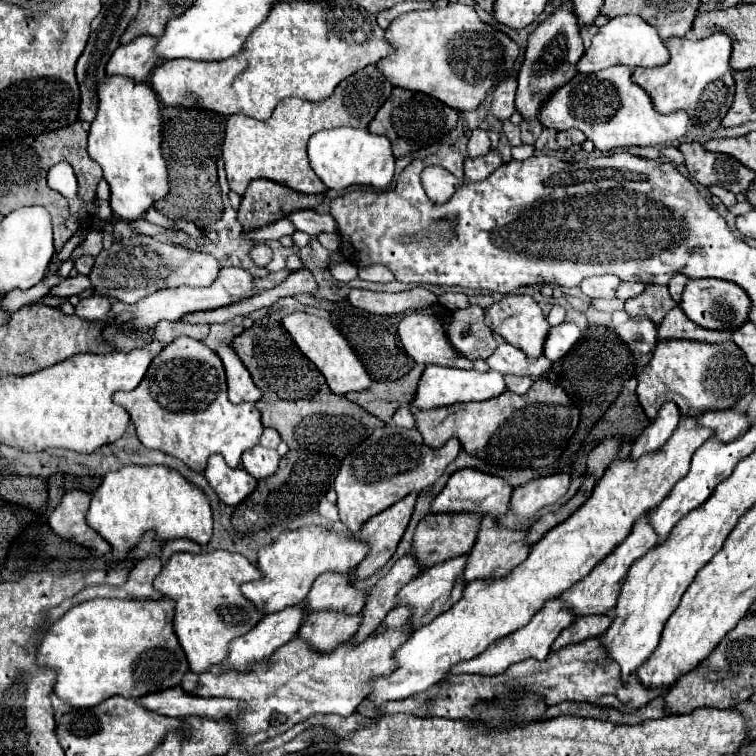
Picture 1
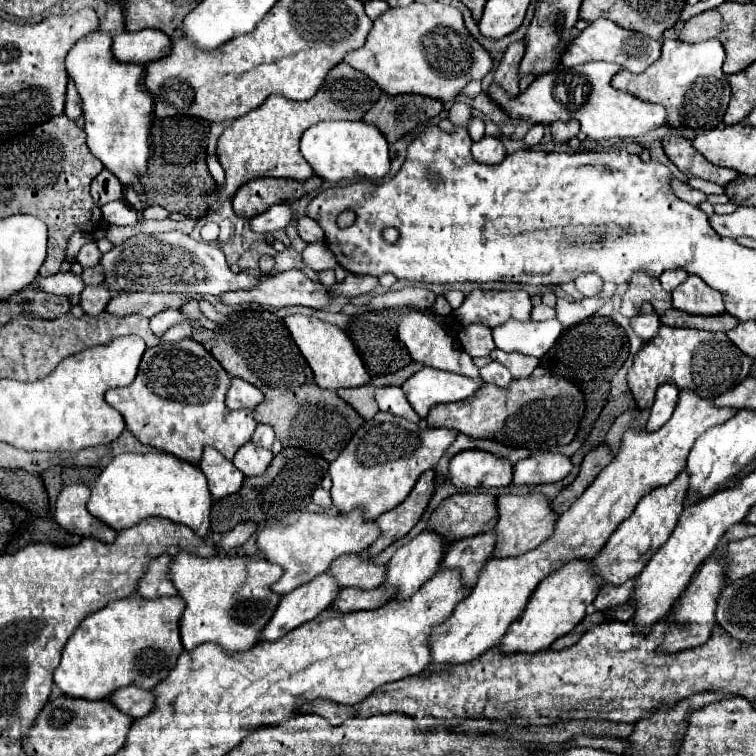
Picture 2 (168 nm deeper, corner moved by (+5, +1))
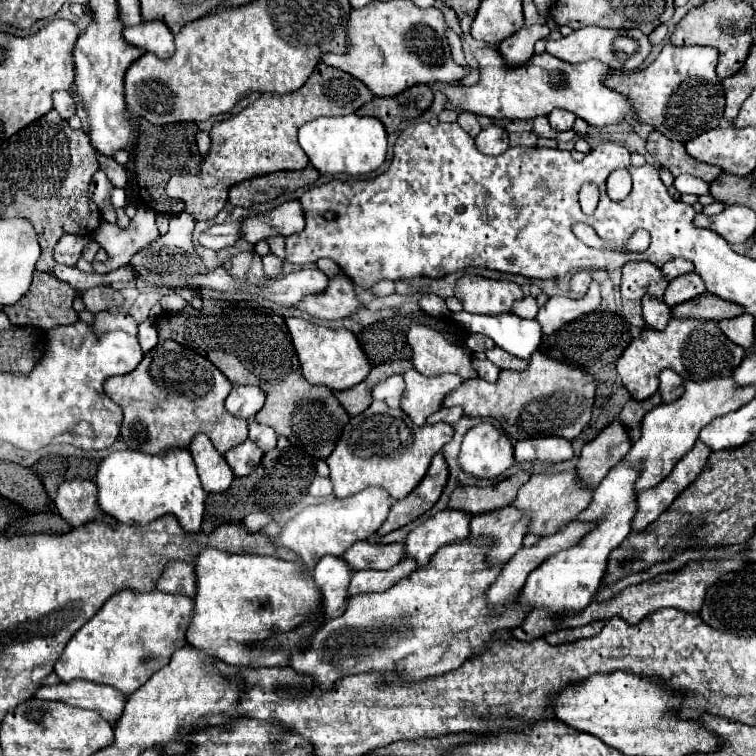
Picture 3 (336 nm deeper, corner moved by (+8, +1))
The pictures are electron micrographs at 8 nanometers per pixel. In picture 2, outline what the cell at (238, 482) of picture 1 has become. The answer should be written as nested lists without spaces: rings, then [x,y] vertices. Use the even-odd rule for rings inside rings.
[[[204,447],[198,465],[208,479],[208,489],[214,499],[222,499],[236,493],[244,481],[244,475],[214,447]]]

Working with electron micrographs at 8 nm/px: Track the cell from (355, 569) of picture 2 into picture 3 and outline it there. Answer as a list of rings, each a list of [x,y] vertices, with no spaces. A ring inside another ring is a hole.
[[[357,541],[351,545],[343,561],[353,569],[353,571],[363,571],[363,569],[375,569],[375,571],[385,571],[397,565],[403,559],[403,543],[393,543],[393,545],[371,545],[369,541]]]

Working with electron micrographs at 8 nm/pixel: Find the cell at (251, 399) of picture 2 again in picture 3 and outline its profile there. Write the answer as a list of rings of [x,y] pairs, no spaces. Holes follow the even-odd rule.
[[[237,385],[231,389],[225,399],[225,409],[241,419],[253,419],[255,413],[263,407],[265,393],[253,385]]]

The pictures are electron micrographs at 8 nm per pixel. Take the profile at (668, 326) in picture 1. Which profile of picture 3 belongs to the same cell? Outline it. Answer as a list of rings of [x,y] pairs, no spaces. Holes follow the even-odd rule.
[[[715,295],[697,297],[691,301],[685,301],[681,305],[671,307],[671,315],[677,319],[707,319],[707,321],[723,321],[739,317],[743,309],[739,305],[733,305],[729,301],[723,301]]]

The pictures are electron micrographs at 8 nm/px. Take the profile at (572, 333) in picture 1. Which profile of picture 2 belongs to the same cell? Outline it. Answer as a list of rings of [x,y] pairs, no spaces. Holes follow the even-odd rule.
[[[556,319],[548,321],[508,321],[492,329],[492,337],[498,349],[506,353],[520,353],[530,357],[542,357],[560,337],[562,325]]]

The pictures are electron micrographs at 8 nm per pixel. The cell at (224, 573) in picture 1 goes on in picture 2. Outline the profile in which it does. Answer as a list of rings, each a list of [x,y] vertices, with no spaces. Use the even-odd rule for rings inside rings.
[[[178,553],[170,565],[170,577],[180,593],[180,597],[186,601],[186,611],[180,619],[180,637],[186,651],[192,651],[196,645],[202,645],[206,641],[214,641],[222,645],[226,651],[246,651],[258,643],[260,631],[268,621],[272,619],[272,613],[276,611],[276,605],[280,603],[278,593],[274,593],[270,587],[282,577],[282,567],[266,561],[264,557],[252,559],[252,557],[198,557],[192,553]]]

